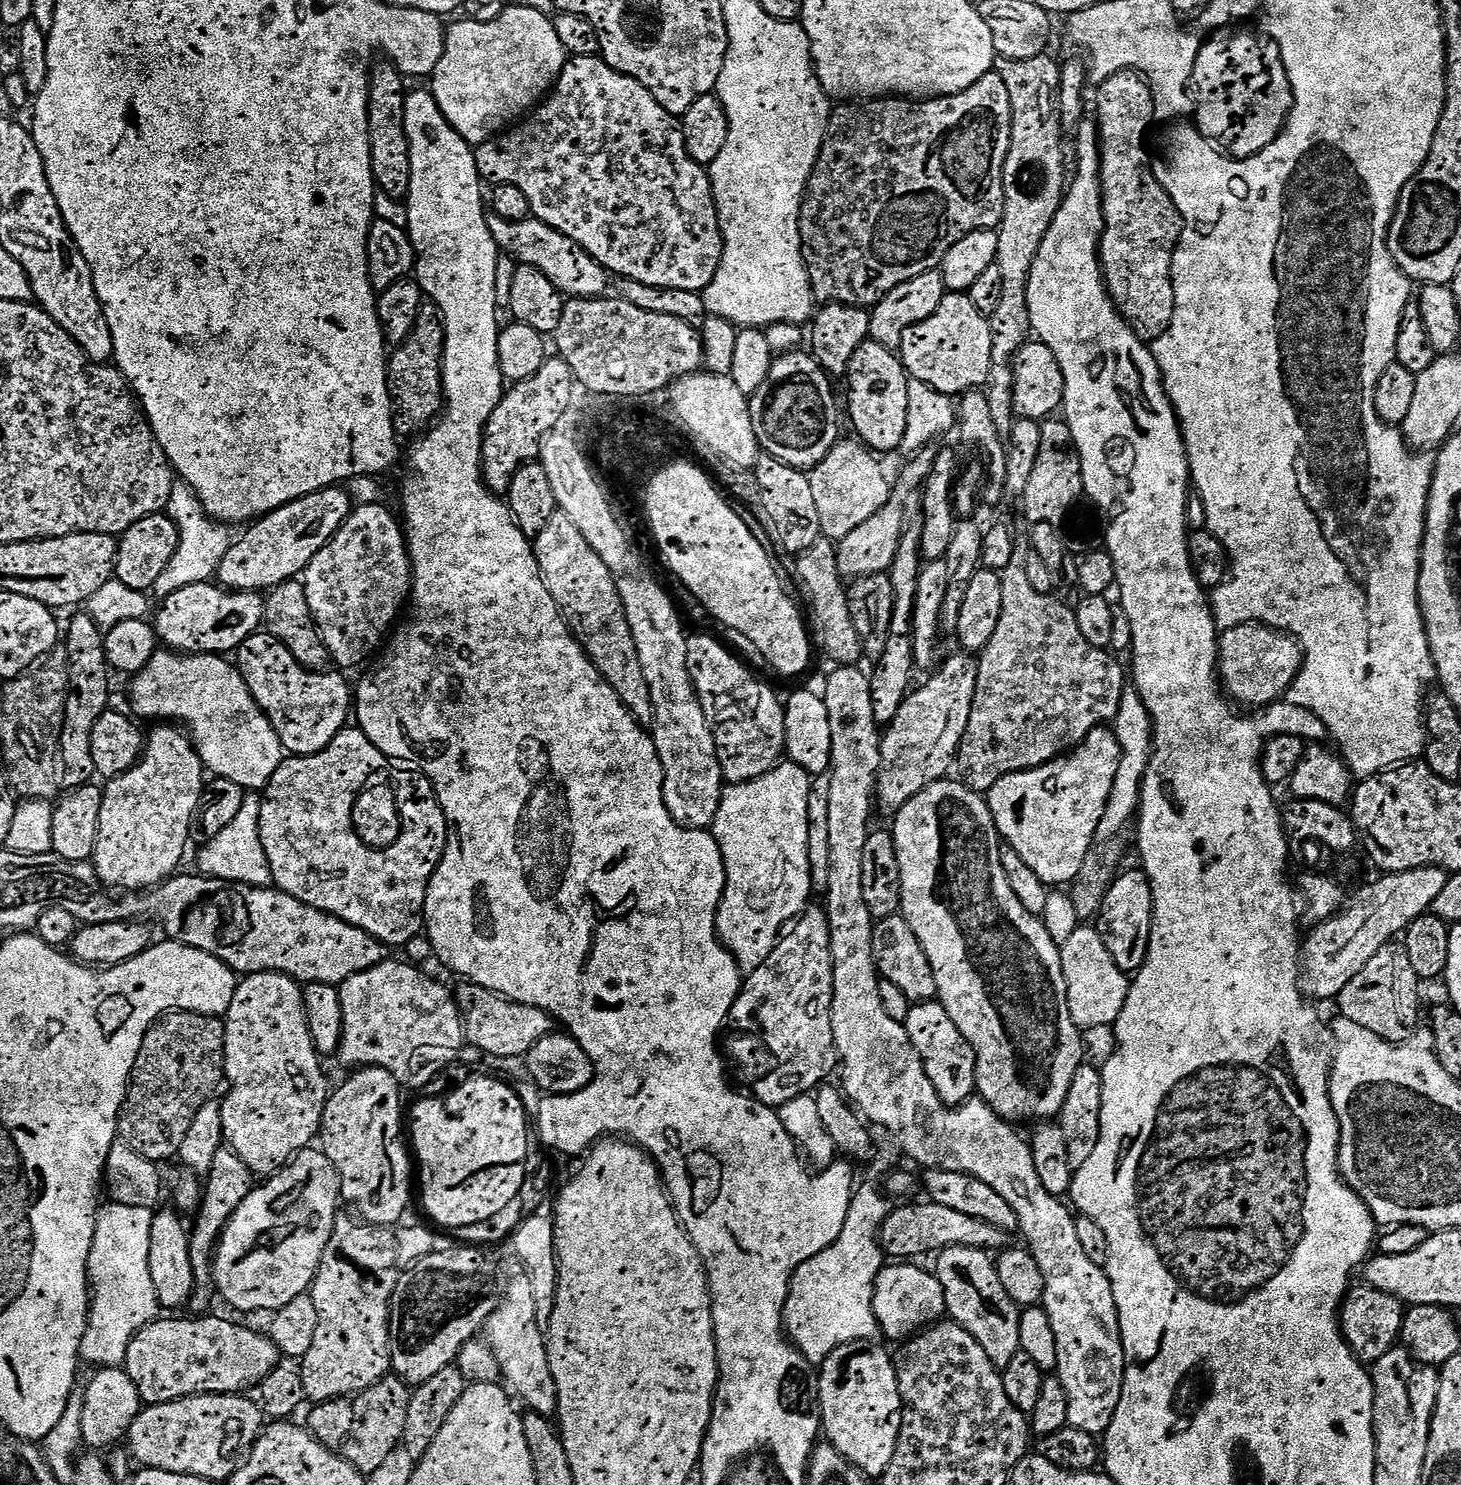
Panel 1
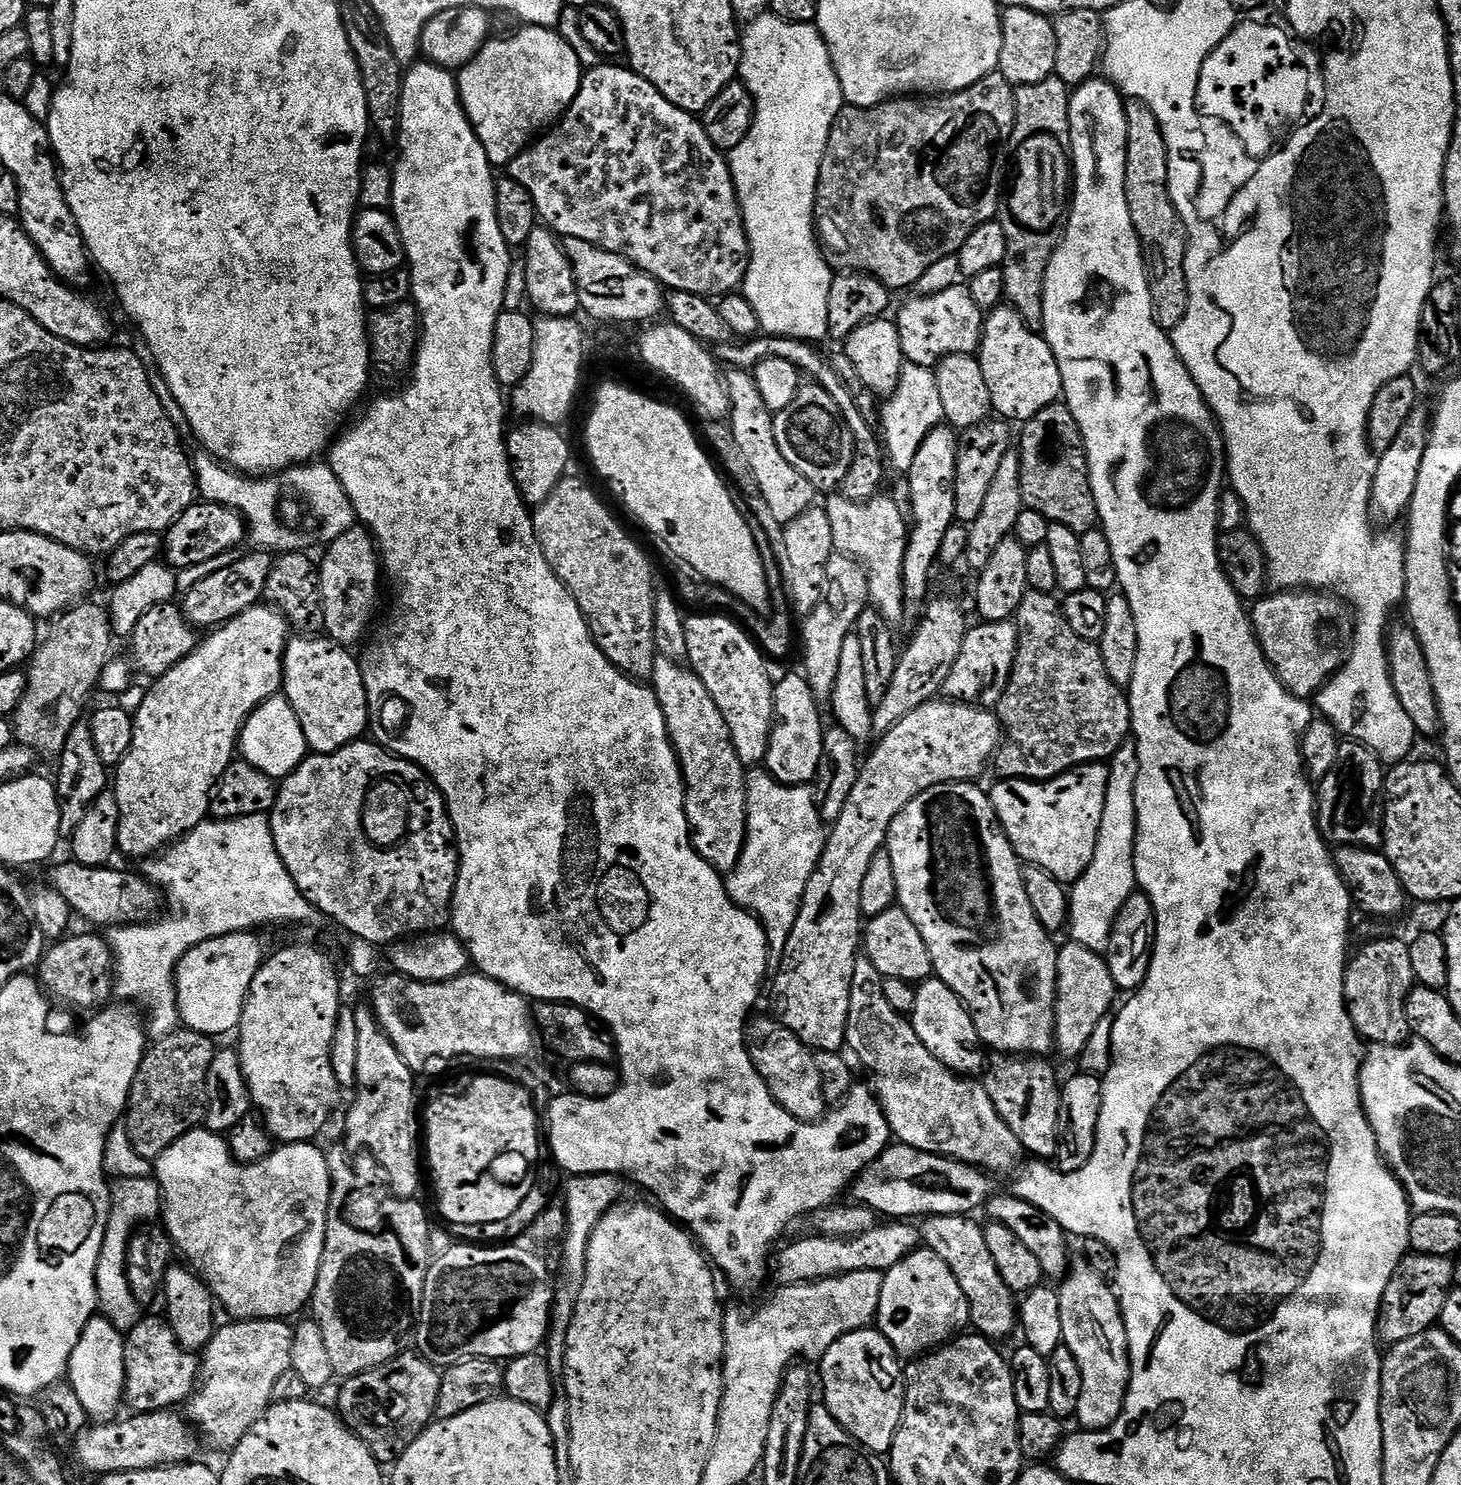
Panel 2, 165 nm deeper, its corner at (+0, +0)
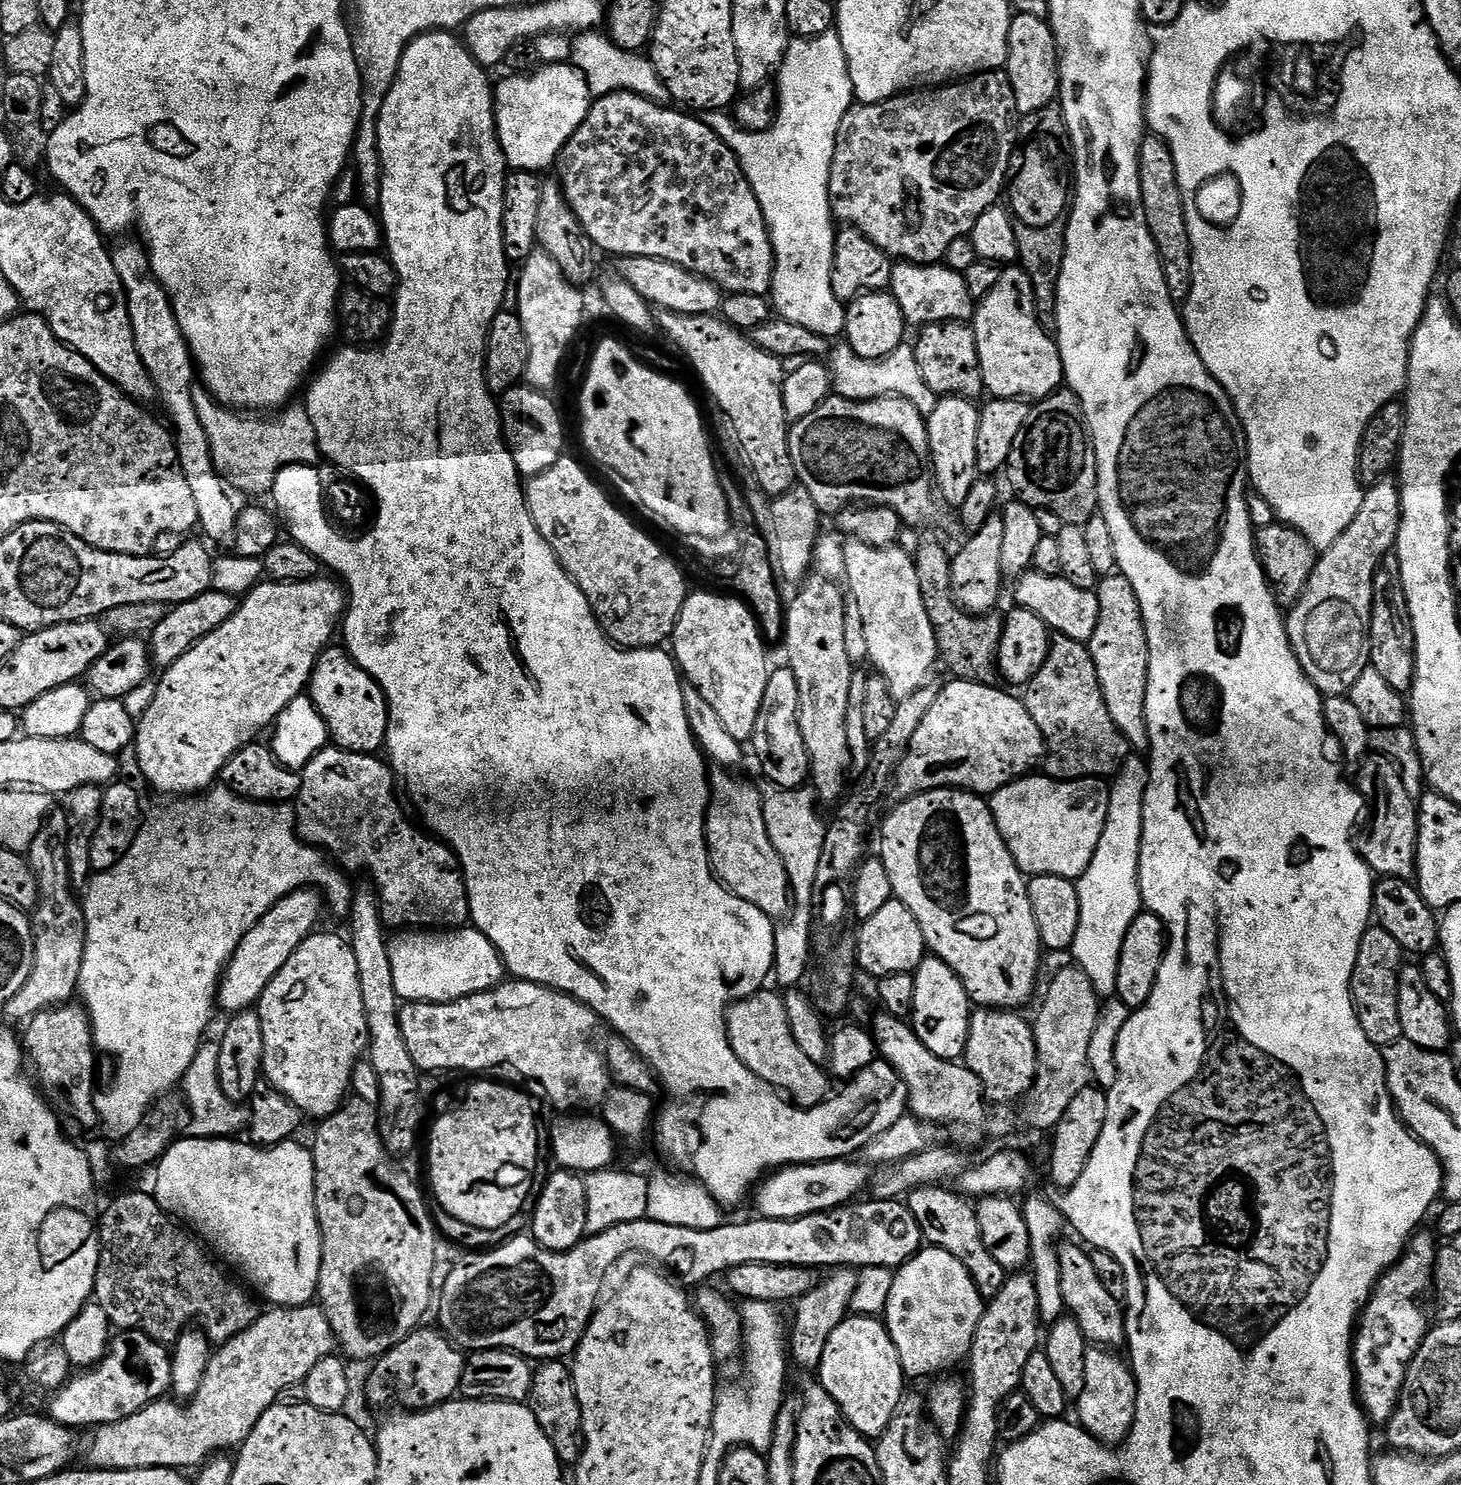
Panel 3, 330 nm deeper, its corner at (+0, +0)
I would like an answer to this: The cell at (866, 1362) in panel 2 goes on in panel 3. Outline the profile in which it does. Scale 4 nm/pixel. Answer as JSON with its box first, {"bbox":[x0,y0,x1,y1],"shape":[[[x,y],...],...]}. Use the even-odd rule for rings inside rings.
{"bbox":[818,1315,906,1438],"shape":[[[849,1315],[836,1327],[834,1334],[826,1338],[826,1348],[822,1350],[818,1375],[819,1387],[827,1390],[830,1398],[844,1413],[844,1419],[865,1438],[878,1438],[884,1433],[906,1392],[906,1377],[900,1361],[896,1359],[896,1351],[888,1338],[888,1330],[879,1319],[870,1316]]]}

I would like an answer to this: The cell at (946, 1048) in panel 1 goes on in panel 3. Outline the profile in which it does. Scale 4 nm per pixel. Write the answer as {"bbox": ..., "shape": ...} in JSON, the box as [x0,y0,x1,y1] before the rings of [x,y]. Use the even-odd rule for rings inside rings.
{"bbox":[910,955,973,1061],"shape":[[[925,955],[914,973],[914,1006],[910,1017],[910,1027],[922,1046],[938,1058],[959,1061],[968,1050],[968,1027],[973,1011],[960,979],[938,957]]]}

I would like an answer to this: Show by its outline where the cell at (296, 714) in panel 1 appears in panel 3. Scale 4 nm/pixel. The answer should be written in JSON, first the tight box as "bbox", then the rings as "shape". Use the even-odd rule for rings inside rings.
{"bbox":[306,647,388,754],"shape":[[[343,647],[325,648],[316,660],[306,692],[311,696],[318,714],[322,714],[335,747],[365,754],[379,753],[385,747],[388,738],[388,703],[384,692],[378,682],[366,674],[366,670],[354,663]]]}

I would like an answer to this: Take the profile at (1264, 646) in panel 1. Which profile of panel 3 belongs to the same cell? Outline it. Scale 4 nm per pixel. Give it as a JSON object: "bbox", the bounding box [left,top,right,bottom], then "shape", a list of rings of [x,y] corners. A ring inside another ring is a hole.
{"bbox":[1286,478,1400,696],"shape":[[[1392,478],[1379,480],[1364,493],[1362,506],[1354,514],[1354,522],[1330,547],[1319,553],[1314,570],[1302,590],[1296,604],[1286,612],[1288,642],[1308,680],[1319,690],[1321,696],[1343,696],[1351,693],[1354,682],[1369,667],[1368,631],[1372,613],[1372,583],[1376,569],[1381,567],[1384,555],[1393,551],[1400,525],[1400,490]]]}

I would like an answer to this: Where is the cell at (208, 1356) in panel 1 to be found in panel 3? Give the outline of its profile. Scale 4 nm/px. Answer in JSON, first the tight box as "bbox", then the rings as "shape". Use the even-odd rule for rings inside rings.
{"bbox":[47,1330,172,1430],"shape":[[[124,1330],[119,1333],[120,1337],[113,1339],[108,1345],[107,1352],[95,1367],[81,1371],[80,1376],[73,1375],[67,1383],[61,1384],[55,1389],[51,1397],[52,1405],[49,1406],[47,1415],[57,1424],[73,1430],[79,1428],[95,1429],[102,1424],[113,1424],[119,1420],[130,1418],[130,1414],[138,1414],[147,1404],[154,1404],[171,1389],[172,1386],[172,1361],[170,1352],[163,1344],[145,1335],[144,1332]]]}

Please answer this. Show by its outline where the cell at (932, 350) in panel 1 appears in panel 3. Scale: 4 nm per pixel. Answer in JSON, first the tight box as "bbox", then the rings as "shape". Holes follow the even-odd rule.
{"bbox":[890,262,974,330],"shape":[[[900,262],[893,267],[890,294],[898,302],[898,310],[902,310],[905,325],[914,326],[919,330],[931,324],[950,324],[953,322],[968,322],[974,316],[974,301],[970,298],[970,290],[966,290],[963,272],[954,272],[944,267],[943,263],[910,264]]]}

